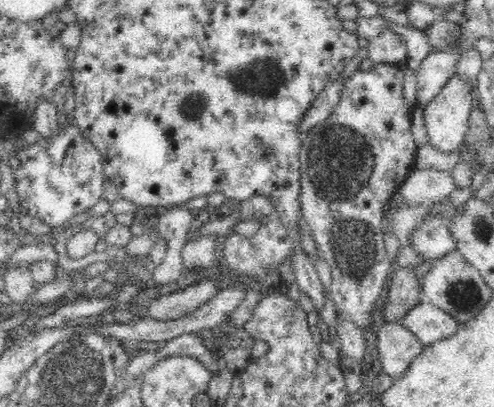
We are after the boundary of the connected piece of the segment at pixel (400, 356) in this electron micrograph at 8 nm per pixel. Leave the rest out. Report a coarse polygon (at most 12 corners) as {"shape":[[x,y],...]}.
{"shape":[[398,320],[375,333],[382,370],[399,378],[425,348]]}

